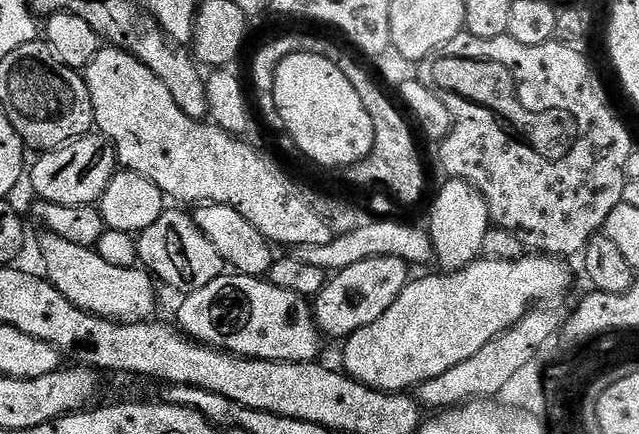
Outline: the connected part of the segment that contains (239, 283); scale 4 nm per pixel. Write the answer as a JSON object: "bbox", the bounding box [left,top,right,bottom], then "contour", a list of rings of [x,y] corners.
{"bbox":[177,271,319,361],"contour":[[[236,271],[216,277],[207,287],[188,294],[177,309],[180,332],[202,345],[232,353],[234,357],[248,357],[251,361],[317,361],[319,331],[310,302],[297,293],[275,287],[267,279],[248,277]]]}

